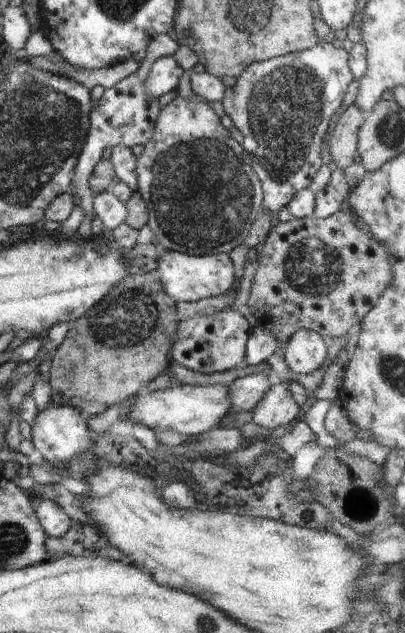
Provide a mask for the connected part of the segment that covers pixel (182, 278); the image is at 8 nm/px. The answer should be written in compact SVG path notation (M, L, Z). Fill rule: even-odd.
M167 251L160 256L156 267L159 281L164 291L174 301L196 302L209 297L221 296L228 293L234 284L234 266L229 254L188 255L177 251Z

